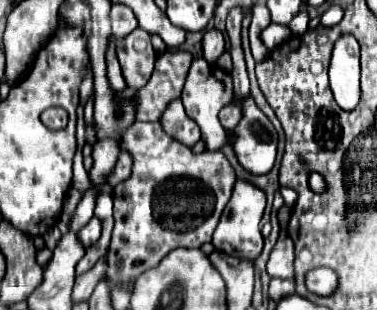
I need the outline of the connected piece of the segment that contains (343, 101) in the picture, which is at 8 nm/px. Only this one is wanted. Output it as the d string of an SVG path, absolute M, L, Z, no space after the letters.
M342 34L334 44L328 75L338 106L348 112L354 110L361 96L360 46L352 34Z

